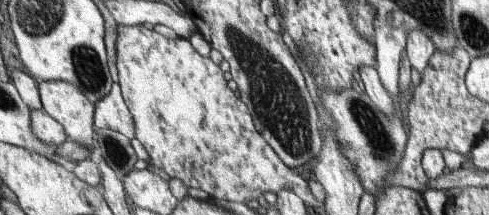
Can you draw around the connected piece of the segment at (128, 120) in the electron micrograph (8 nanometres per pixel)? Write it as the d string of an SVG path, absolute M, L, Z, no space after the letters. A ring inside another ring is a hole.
M116 82L110 94L97 103L94 110L94 130L110 128L125 134L128 138L134 138L134 118L131 110L126 104L122 88Z

